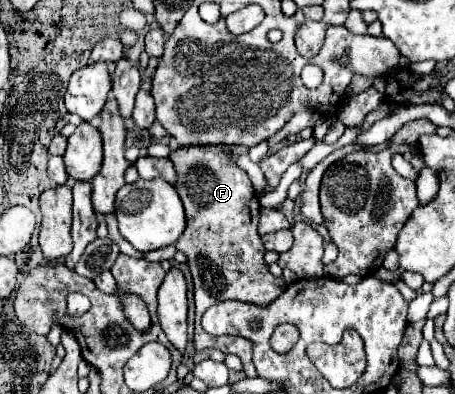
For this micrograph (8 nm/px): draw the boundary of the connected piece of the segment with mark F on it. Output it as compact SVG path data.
M223 144L181 146L181 148L177 148L175 152L169 154L169 160L173 162L175 172L177 172L175 190L181 198L181 202L185 206L185 214L187 214L187 228L181 234L181 238L177 240L175 248L179 252L187 254L189 270L191 270L193 282L195 282L195 338L193 338L195 348L197 350L217 348L225 354L237 354L243 362L243 370L245 370L247 378L255 378L257 372L255 372L255 366L251 362L251 356L253 356L251 340L247 340L243 336L210 335L201 328L201 316L209 306L219 304L223 300L241 300L241 302L249 302L249 304L255 304L255 306L267 306L269 300L275 300L287 286L283 278L275 278L273 274L269 274L267 264L263 260L265 248L263 248L263 242L261 242L259 232L257 232L259 210L261 210L257 194L255 194L255 190L249 182L247 172L237 166L231 150L225 150Z

